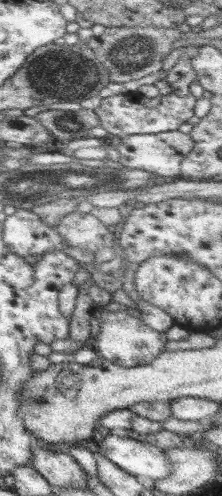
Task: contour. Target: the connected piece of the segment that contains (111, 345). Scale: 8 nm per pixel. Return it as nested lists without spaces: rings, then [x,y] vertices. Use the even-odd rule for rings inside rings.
[[[102,311],[98,314],[100,330],[95,337],[98,356],[124,368],[150,364],[154,357],[164,349],[167,341],[163,332],[151,330],[138,318],[129,316],[125,311]]]

